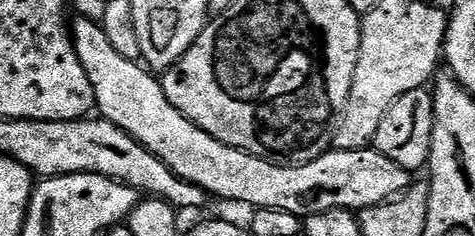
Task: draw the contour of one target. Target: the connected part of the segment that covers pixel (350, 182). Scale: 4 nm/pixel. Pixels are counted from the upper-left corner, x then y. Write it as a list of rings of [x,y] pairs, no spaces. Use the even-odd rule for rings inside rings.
[[[77,16],[71,22],[70,32],[82,71],[86,71],[90,87],[94,87],[99,116],[126,131],[126,135],[142,143],[146,151],[158,155],[174,175],[194,183],[205,194],[212,196],[213,193],[224,201],[241,201],[244,205],[252,205],[253,210],[290,211],[295,217],[307,219],[331,209],[372,209],[399,197],[410,184],[409,170],[398,167],[394,159],[386,159],[386,155],[374,147],[354,151],[333,148],[305,165],[277,163],[230,147],[186,119],[186,115],[166,99],[161,78],[155,72],[149,71],[140,61],[118,55],[99,21]]]

